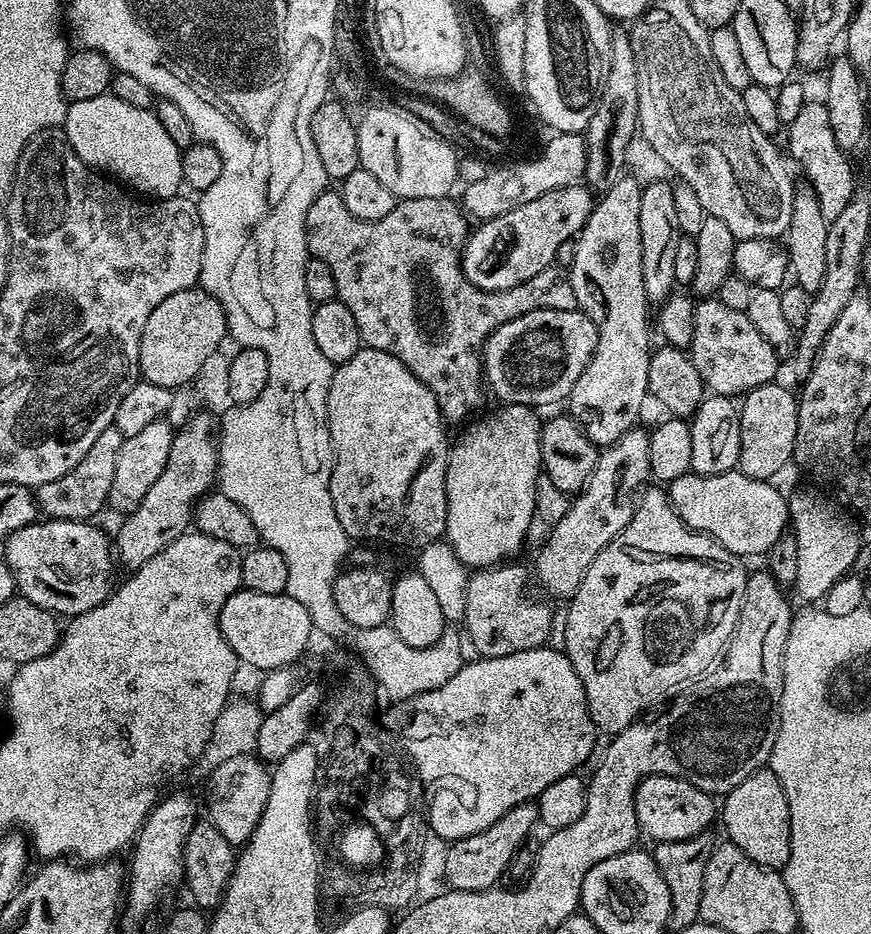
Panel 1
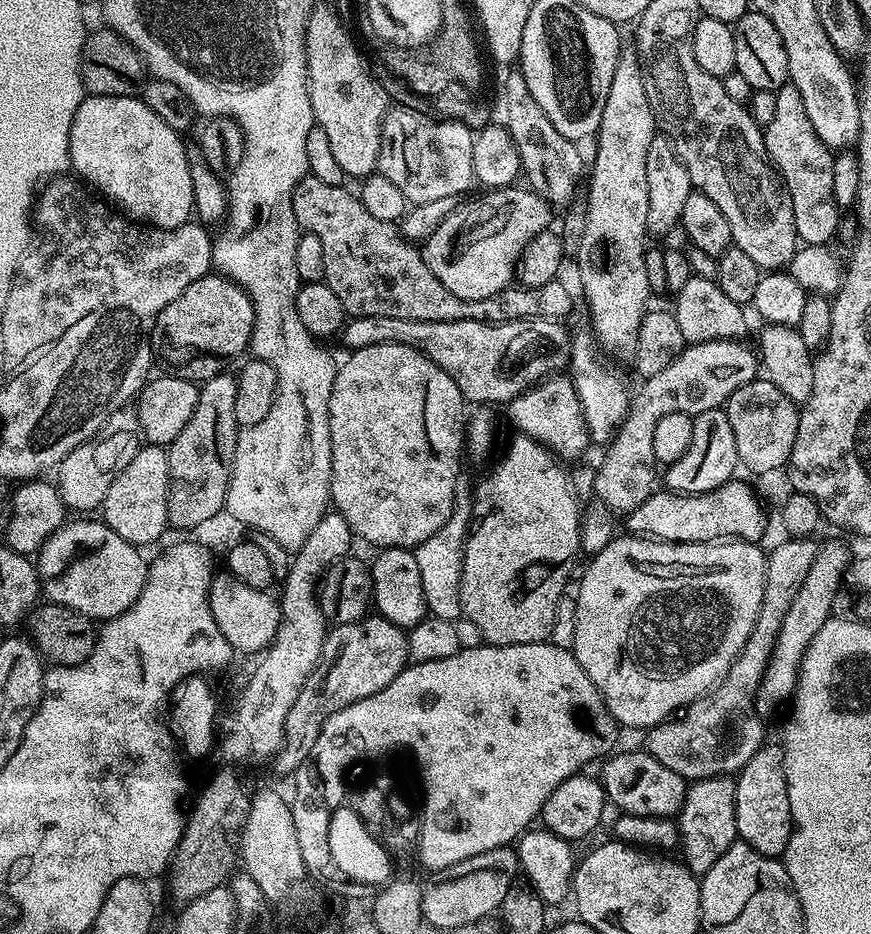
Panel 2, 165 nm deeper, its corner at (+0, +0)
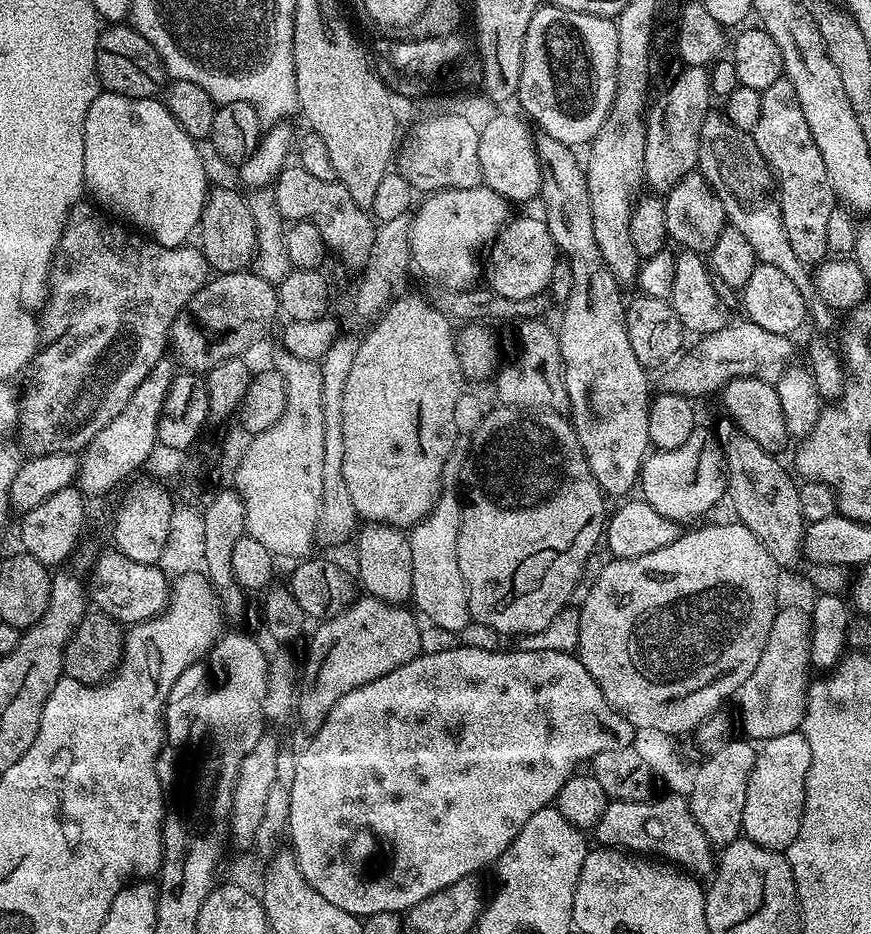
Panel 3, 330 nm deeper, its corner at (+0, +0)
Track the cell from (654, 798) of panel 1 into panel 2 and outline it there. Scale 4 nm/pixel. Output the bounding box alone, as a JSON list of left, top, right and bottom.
[603,750,689,818]

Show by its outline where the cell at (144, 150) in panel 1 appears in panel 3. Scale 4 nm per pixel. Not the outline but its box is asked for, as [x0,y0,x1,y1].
[84,91,210,248]

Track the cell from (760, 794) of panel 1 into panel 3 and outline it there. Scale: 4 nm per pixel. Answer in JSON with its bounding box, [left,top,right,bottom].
[742,730,811,852]

